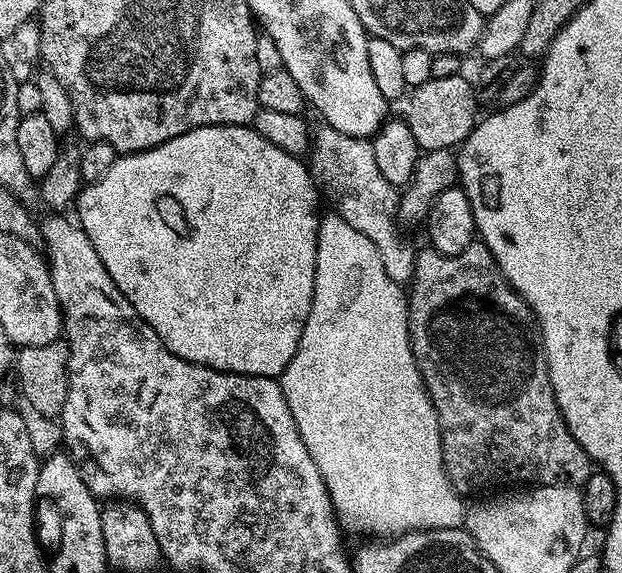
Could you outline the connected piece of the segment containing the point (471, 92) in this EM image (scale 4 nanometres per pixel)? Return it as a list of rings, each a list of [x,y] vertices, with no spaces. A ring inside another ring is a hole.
[[[464,74],[455,77],[439,77],[438,79],[429,79],[423,85],[412,88],[409,99],[409,115],[407,122],[411,129],[411,134],[415,137],[422,152],[433,150],[450,150],[460,148],[465,142],[473,128],[479,122],[479,114],[477,115],[477,107],[479,108],[479,100],[472,82],[465,80]]]

